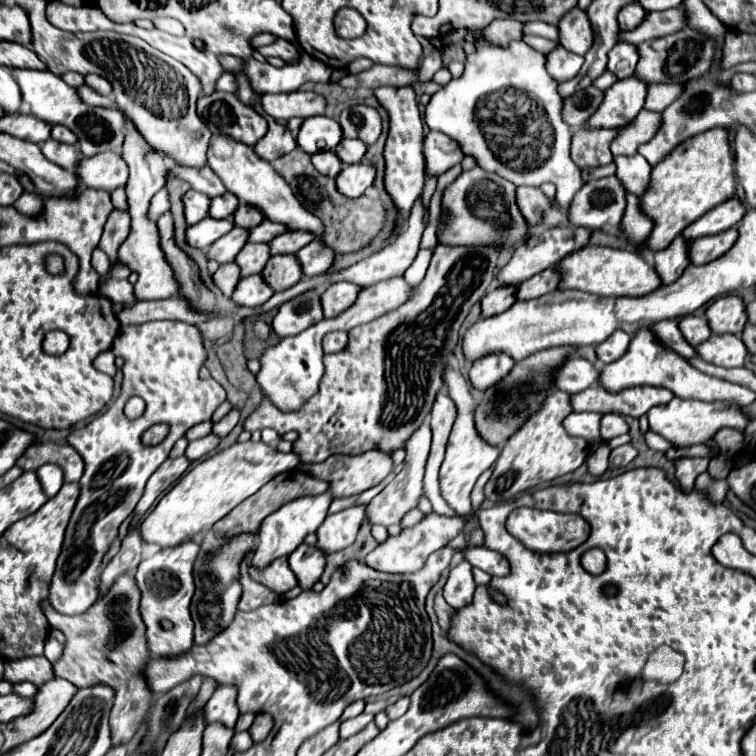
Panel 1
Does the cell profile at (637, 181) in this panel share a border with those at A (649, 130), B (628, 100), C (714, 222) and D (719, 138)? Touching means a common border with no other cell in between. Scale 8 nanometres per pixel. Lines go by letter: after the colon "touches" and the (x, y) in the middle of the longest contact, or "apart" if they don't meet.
A: touches (625, 155)
B: apart
C: apart
D: touches (649, 182)

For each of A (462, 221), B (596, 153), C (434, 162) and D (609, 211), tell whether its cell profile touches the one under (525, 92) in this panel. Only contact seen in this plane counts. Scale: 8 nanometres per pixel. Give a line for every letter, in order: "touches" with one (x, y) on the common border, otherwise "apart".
A: touches (498, 174)
B: touches (569, 152)
C: touches (451, 138)
D: touches (574, 197)

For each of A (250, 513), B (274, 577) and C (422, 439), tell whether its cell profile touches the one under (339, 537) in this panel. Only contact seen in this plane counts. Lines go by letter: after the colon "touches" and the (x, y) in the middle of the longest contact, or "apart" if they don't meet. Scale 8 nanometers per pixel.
A: apart
B: apart
C: touches (364, 513)

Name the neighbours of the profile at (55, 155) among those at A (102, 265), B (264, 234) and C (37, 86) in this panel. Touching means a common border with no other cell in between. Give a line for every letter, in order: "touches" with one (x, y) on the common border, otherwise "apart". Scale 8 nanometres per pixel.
A: apart
B: apart
C: touches (79, 149)

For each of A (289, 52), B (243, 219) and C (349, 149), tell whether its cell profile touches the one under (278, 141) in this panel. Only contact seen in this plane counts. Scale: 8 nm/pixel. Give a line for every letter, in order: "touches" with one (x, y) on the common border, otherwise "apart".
A: apart
B: apart
C: apart

